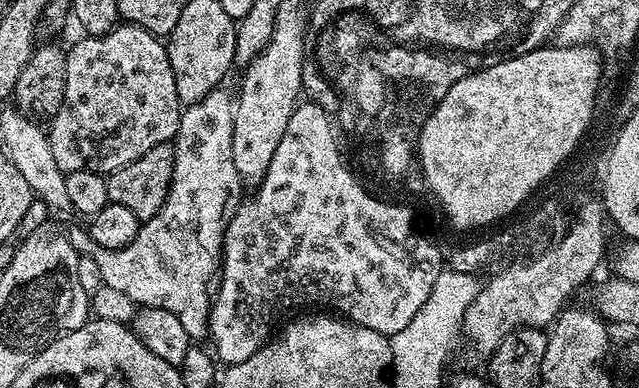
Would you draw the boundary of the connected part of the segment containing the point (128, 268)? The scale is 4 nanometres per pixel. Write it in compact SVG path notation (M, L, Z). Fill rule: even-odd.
M219 88L204 96L204 100L183 109L182 119L178 125L178 136L172 143L174 171L170 191L160 212L156 212L156 216L145 219L139 225L136 240L132 240L128 248L109 250L100 248L100 244L92 241L85 243L85 253L92 260L96 260L96 268L100 268L102 285L124 292L124 296L128 296L139 307L151 306L164 308L164 312L172 312L172 316L176 316L180 324L184 324L184 332L188 332L192 340L202 340L209 335L212 296L208 290L206 292L206 285L209 284L210 277L212 282L219 273L226 223L238 209L240 199L243 197L244 183L236 172L236 164L232 160L235 105L231 92L229 94L226 88Z

